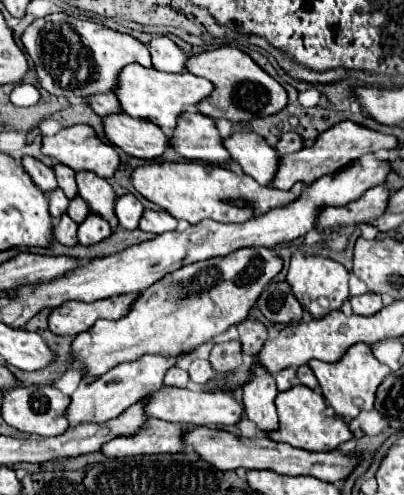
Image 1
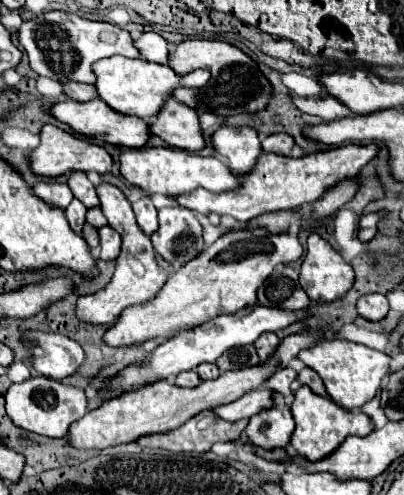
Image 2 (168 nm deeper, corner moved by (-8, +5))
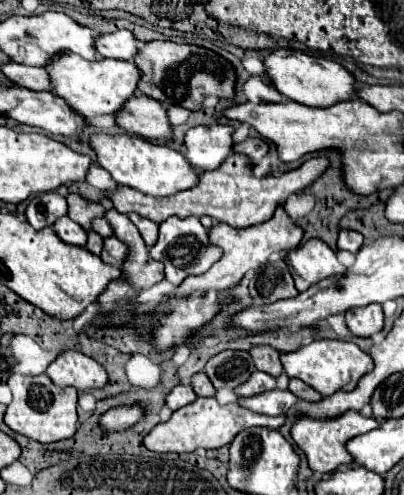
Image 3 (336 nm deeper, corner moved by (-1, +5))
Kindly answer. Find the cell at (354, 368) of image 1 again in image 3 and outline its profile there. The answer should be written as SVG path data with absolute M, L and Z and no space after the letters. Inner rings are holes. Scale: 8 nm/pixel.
M313 340L309 346L303 346L289 354L281 354L281 364L289 378L303 380L321 396L331 396L337 390L353 390L361 376L365 376L373 368L369 354L365 354L357 344L343 340Z

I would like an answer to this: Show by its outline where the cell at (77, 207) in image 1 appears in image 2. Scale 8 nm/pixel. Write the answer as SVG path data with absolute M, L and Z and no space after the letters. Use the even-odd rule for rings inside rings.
M98 206L88 208L86 222L88 222L88 224L92 224L94 228L100 228L100 226L106 226L106 224L108 224L108 222L106 222L106 218L104 218L104 214L102 214L102 210L100 210Z

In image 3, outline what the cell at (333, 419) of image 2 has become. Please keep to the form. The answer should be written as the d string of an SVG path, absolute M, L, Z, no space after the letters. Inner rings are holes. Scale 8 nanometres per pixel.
M349 410L349 412L345 412L343 416L339 416L339 418L335 418L335 420L327 420L327 422L317 422L317 420L301 418L301 420L297 420L297 422L293 424L293 428L291 428L291 438L293 438L293 442L305 452L311 470L321 472L321 474L325 474L325 472L331 474L331 472L335 472L339 466L351 464L351 454L349 454L347 448L345 448L347 440L351 440L351 438L355 438L355 436L359 436L359 434L371 432L371 430L375 430L375 428L379 428L379 424L377 424L375 418L365 418L365 416L361 416L359 412Z

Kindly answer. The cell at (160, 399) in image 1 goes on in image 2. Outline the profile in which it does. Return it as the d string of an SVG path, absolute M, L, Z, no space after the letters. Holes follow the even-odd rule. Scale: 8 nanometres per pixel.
M258 388L258 390L252 390L252 392L244 394L238 400L230 402L230 404L210 408L210 412L218 414L224 420L248 420L250 416L268 408L270 402L272 402L272 392L266 390L266 388Z

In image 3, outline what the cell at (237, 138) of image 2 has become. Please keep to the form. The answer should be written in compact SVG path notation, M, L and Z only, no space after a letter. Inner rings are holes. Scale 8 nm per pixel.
M213 124L213 126L195 126L185 132L185 158L195 170L213 170L217 168L231 152L233 126Z

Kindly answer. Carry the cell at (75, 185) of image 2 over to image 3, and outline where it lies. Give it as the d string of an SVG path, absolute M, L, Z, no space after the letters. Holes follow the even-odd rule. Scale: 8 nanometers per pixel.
M69 194L67 196L67 202L69 202L69 218L73 222L77 222L85 232L91 230L91 222L95 218L101 218L107 212L105 206L95 204L95 202L87 202L87 200L83 200L77 194Z

